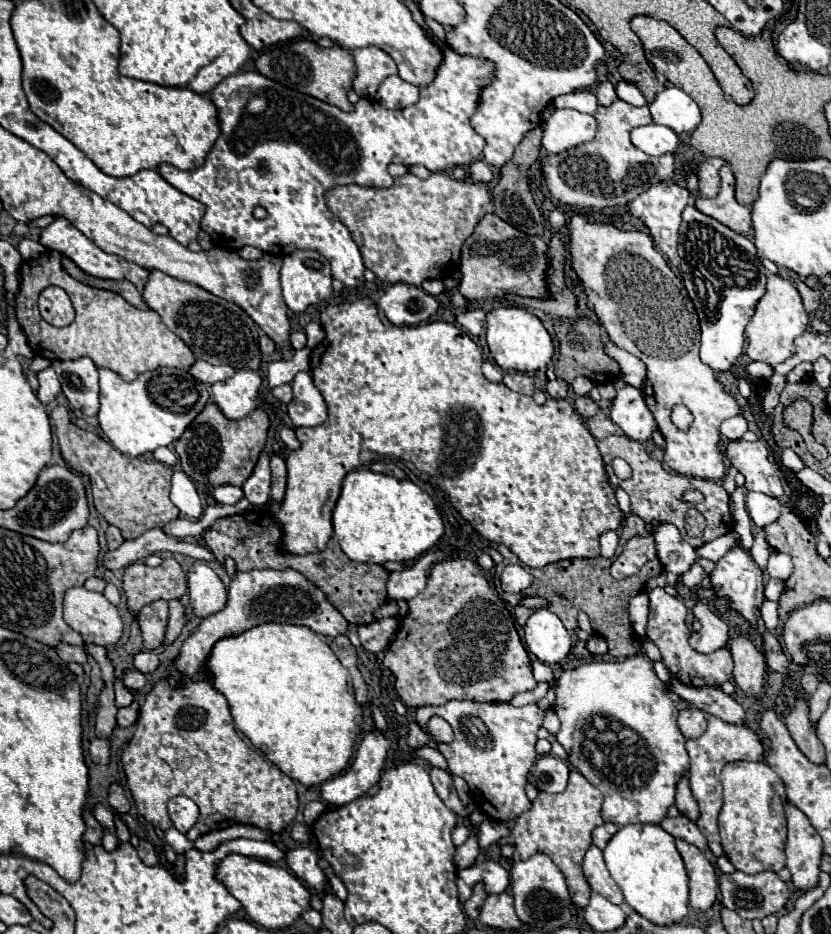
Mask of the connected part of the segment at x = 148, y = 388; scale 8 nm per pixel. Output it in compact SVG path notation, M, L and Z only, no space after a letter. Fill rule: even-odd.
M99 368L99 384L101 410L97 418L101 430L111 440L111 444L127 456L145 456L161 446L171 446L181 438L185 428L195 420L209 400L205 384L181 368L143 372L133 382L123 382L113 370Z

